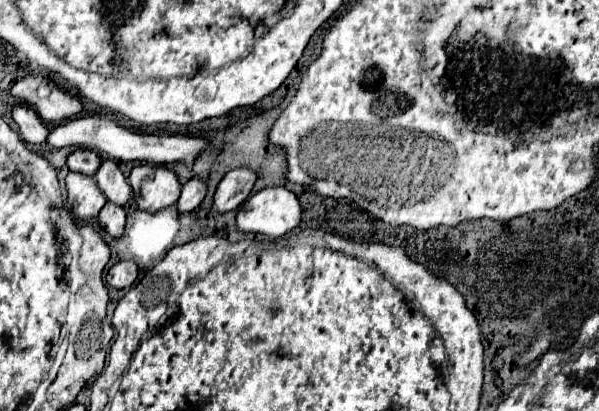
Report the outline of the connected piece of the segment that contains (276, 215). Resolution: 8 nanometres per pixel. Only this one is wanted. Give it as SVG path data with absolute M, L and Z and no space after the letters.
M284 186L262 188L238 210L236 222L242 232L280 238L300 224L302 206L294 192Z

